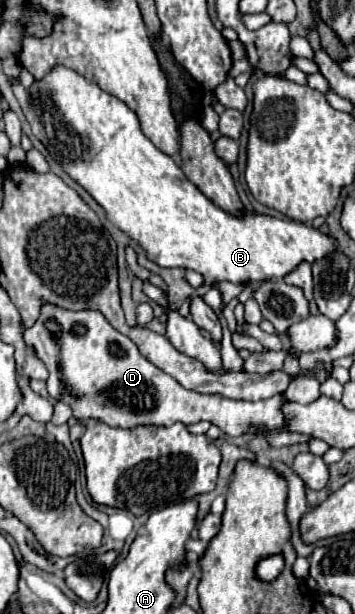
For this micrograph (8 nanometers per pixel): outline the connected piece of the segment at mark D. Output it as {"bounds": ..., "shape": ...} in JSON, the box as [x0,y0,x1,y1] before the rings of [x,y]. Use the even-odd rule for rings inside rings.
{"bounds":[23,302,309,448],"shape":[[[43,302],[37,322],[23,330],[23,338],[49,370],[49,396],[69,404],[75,418],[93,418],[121,428],[131,428],[137,424],[195,424],[199,420],[209,420],[229,436],[257,432],[259,426],[265,426],[269,430],[265,432],[265,438],[275,448],[309,440],[309,436],[295,432],[275,432],[283,426],[283,416],[279,410],[283,398],[279,394],[259,402],[245,402],[223,398],[221,394],[201,394],[187,390],[175,378],[161,372],[155,364],[141,356],[137,346],[125,334],[115,330],[99,310],[71,312]],[[51,320],[57,324],[57,332],[49,328]]]}

